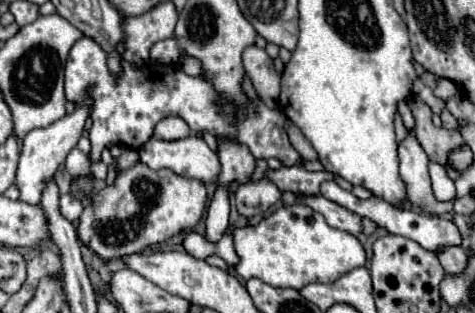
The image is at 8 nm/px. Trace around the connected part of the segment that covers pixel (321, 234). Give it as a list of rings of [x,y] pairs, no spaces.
[[[295,203],[291,207],[281,207],[277,211],[273,211],[269,217],[261,219],[257,225],[243,225],[243,227],[235,227],[231,231],[233,235],[233,243],[235,243],[235,251],[239,255],[239,263],[235,265],[235,271],[247,281],[251,277],[257,277],[261,281],[265,281],[267,285],[273,287],[291,287],[291,289],[301,289],[307,283],[313,281],[335,281],[339,275],[355,269],[355,267],[363,267],[365,265],[365,251],[361,247],[361,243],[357,241],[355,235],[341,231],[341,229],[333,229],[325,223],[325,217],[317,211],[313,211],[311,207],[303,205],[303,203]]]

